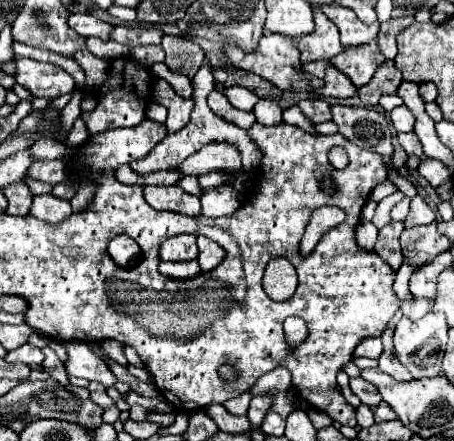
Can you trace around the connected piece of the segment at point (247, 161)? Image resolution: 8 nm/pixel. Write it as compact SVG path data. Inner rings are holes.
M207 60L203 62L203 66L199 68L197 76L193 78L193 100L195 100L195 108L193 108L193 114L191 114L191 122L189 126L185 126L185 130L179 130L177 134L169 134L165 140L161 140L157 144L157 148L143 160L137 160L131 164L131 168L137 172L137 174L151 174L151 172L159 172L159 170L177 170L181 166L181 162L185 158L189 158L191 154L195 154L197 150L201 150L205 144L209 142L229 142L233 146L237 146L239 154L241 154L241 162L243 162L243 168L247 172L255 172L259 166L261 166L261 150L257 150L255 142L251 142L247 130L241 130L237 126L231 126L229 122L225 122L223 118L219 118L217 114L211 112L211 108L207 106L207 94L215 88L215 80L213 80L213 74L211 74L211 68L207 64Z

